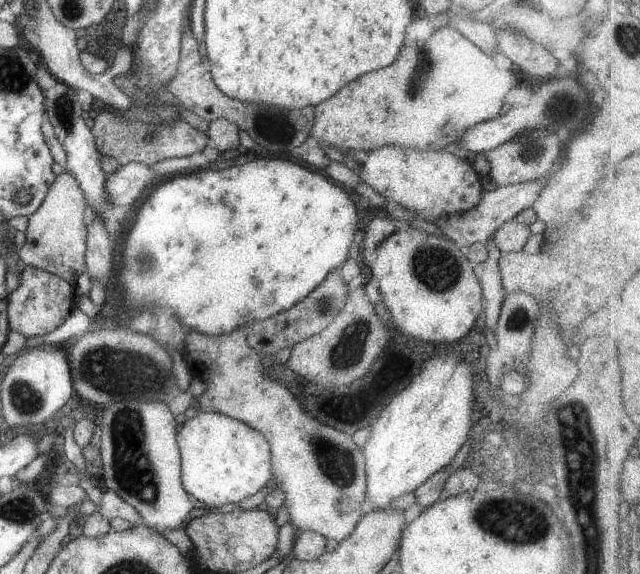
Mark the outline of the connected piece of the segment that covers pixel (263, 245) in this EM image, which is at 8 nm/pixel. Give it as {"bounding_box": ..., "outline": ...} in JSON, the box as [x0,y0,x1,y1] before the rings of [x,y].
{"bounding_box":[119,158,358,335],"outline":[[[253,158],[241,166],[231,166],[223,170],[206,169],[195,173],[177,176],[168,182],[163,182],[143,202],[143,208],[139,210],[139,216],[131,230],[127,232],[125,240],[124,268],[120,269],[119,280],[127,293],[124,297],[129,314],[138,314],[146,309],[153,312],[153,308],[159,308],[159,304],[173,308],[175,316],[189,328],[197,330],[205,335],[221,335],[234,330],[239,326],[248,326],[253,321],[267,319],[281,310],[288,310],[297,302],[300,302],[311,290],[319,285],[333,270],[337,270],[348,258],[348,250],[353,242],[358,229],[357,205],[355,198],[349,191],[343,190],[333,181],[328,180],[317,172],[311,172],[303,166],[297,166],[291,160],[282,158]]]}

